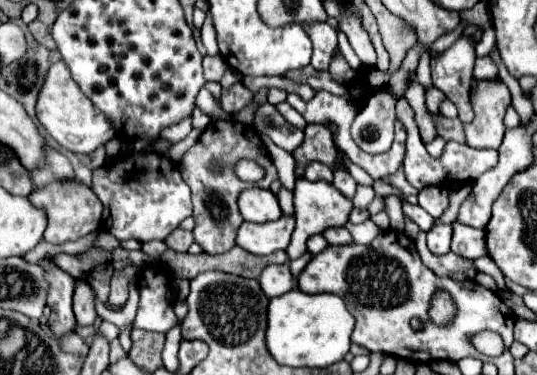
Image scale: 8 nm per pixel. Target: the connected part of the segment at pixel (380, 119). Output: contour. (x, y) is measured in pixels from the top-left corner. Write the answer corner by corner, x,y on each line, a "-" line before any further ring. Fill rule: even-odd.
390,87
374,93
352,123
352,139
370,154
386,153
394,141
394,103
396,95

